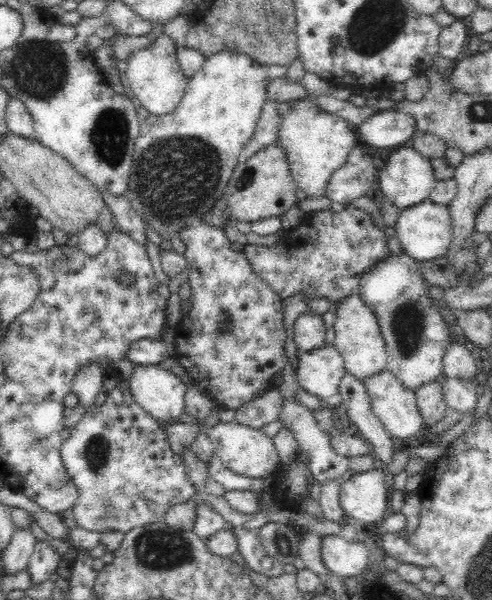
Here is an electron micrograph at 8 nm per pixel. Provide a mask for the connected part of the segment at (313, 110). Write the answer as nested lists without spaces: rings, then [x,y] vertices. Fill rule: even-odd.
[[[298,99],[289,112],[281,105],[278,140],[287,153],[291,175],[301,197],[325,197],[329,179],[347,162],[347,156],[355,147],[356,141],[345,121],[342,117],[327,113],[315,102]]]

